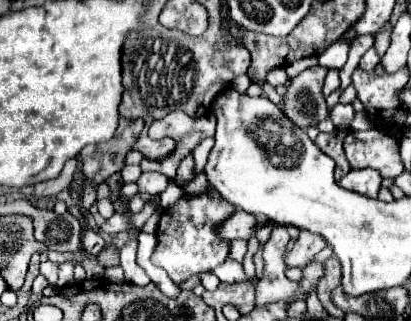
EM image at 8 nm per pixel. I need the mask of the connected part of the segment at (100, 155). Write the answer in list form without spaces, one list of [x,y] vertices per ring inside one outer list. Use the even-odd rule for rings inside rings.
[[[121,117],[115,137],[111,137],[111,141],[81,149],[81,163],[83,163],[81,171],[85,175],[83,197],[81,197],[83,207],[91,207],[91,203],[97,201],[95,187],[99,183],[107,181],[115,171],[121,171],[125,167],[125,155],[131,151],[141,129],[143,129],[143,119],[131,121]]]

